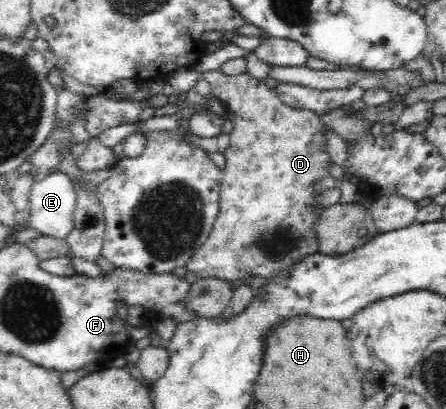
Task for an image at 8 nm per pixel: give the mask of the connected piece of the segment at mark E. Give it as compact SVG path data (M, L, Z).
M60 170L48 173L39 181L33 181L27 195L27 215L30 228L38 229L42 236L64 238L73 228L75 193L72 179Z

